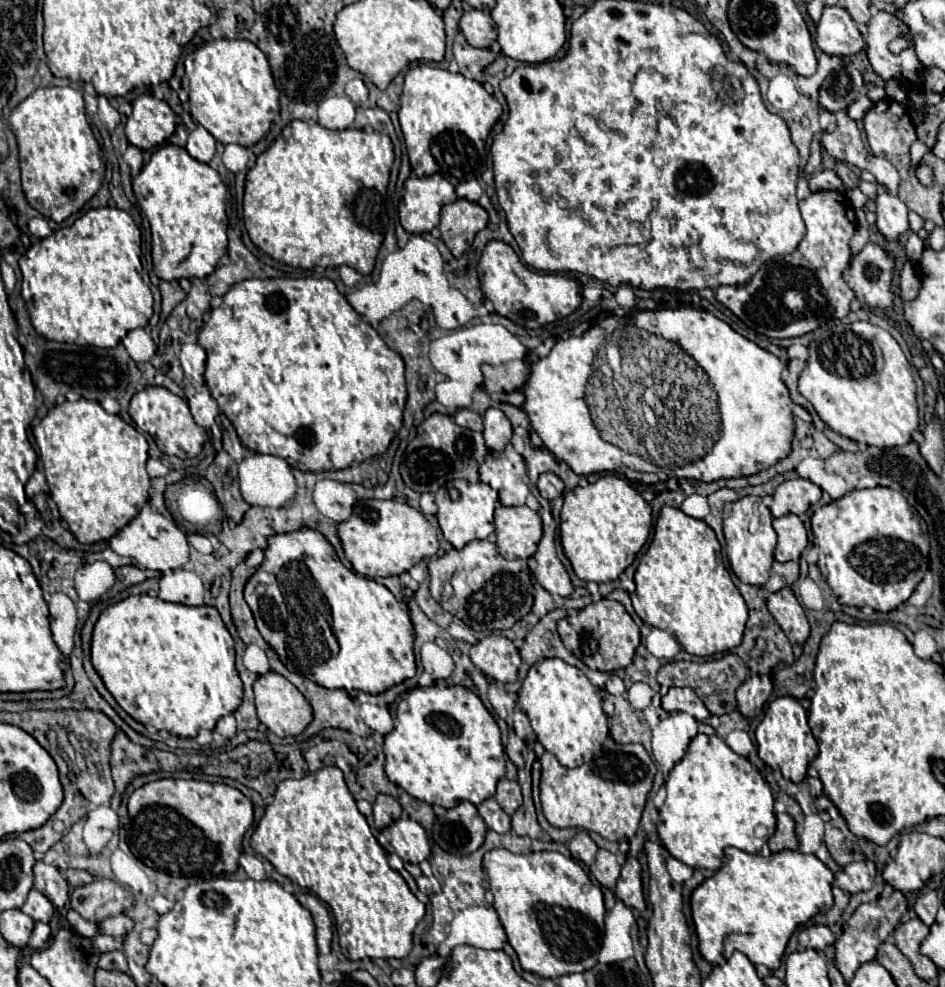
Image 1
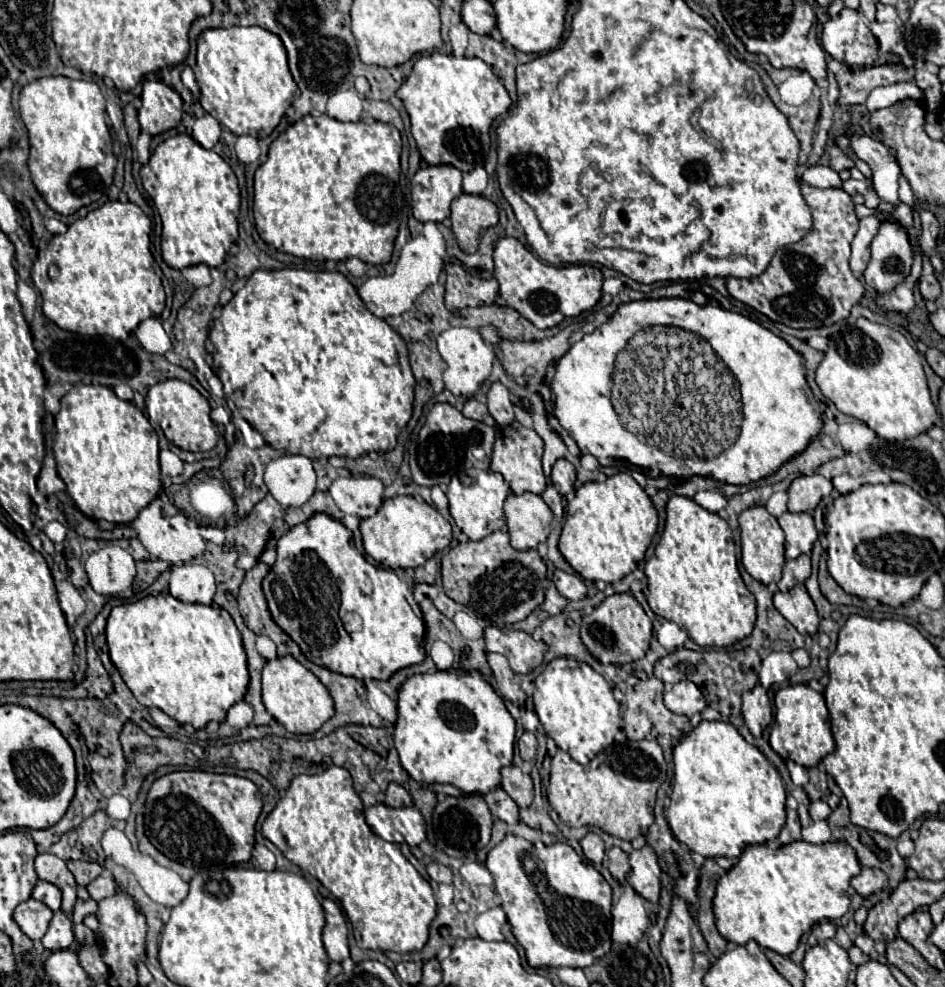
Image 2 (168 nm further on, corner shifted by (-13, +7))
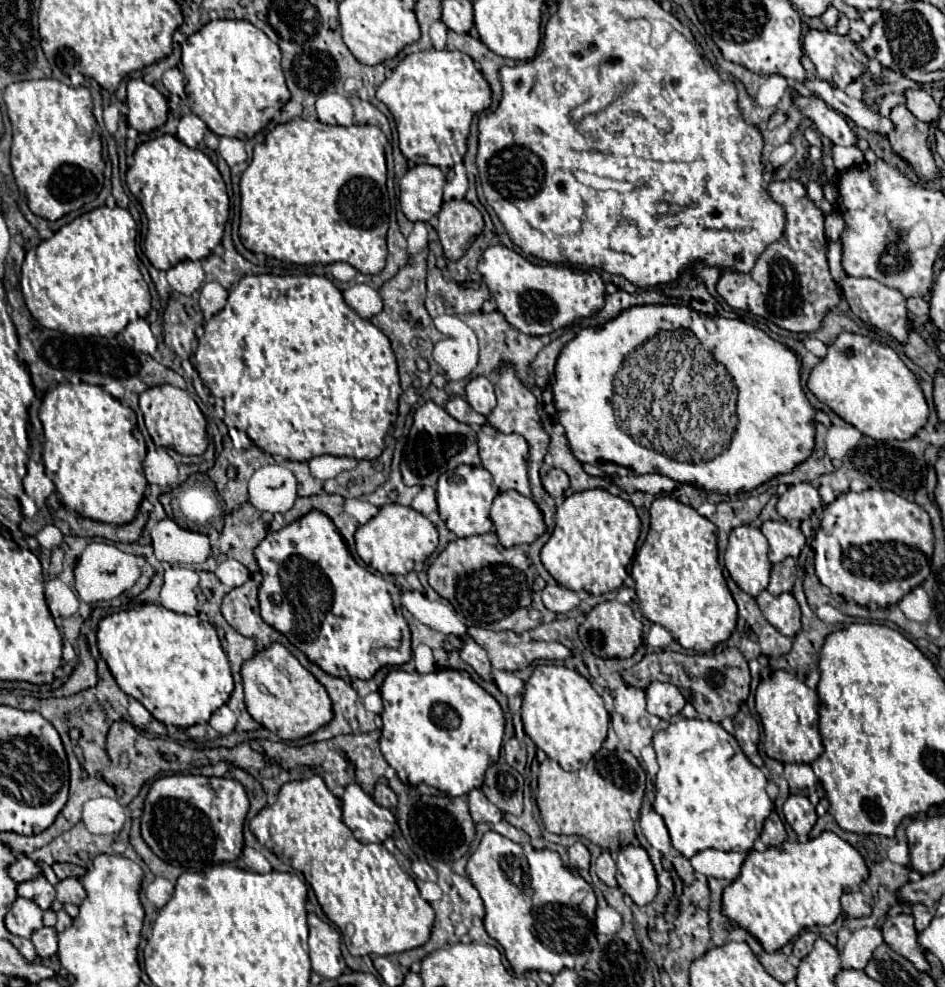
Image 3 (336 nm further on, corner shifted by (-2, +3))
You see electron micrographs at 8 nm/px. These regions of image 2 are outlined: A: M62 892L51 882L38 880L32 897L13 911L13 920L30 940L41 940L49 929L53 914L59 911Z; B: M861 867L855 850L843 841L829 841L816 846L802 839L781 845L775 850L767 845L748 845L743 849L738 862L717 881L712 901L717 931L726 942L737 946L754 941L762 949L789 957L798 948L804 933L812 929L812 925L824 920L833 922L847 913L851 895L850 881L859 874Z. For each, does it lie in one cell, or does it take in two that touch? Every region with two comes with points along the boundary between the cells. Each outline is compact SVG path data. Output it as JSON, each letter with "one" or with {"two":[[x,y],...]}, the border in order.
{"A":{"two":[[32,897],[42,901],[53,913]]},"B":"one"}

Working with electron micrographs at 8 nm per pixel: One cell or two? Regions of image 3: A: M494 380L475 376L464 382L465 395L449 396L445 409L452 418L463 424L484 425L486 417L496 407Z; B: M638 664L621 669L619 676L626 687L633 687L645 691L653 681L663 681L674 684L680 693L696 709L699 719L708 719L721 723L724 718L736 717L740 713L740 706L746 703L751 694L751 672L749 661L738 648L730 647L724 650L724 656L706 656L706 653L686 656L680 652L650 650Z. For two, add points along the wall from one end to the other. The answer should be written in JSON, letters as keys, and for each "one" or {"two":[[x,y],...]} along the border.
{"A":{"two":[[464,396],[465,401],[484,417]]},"B":"one"}

